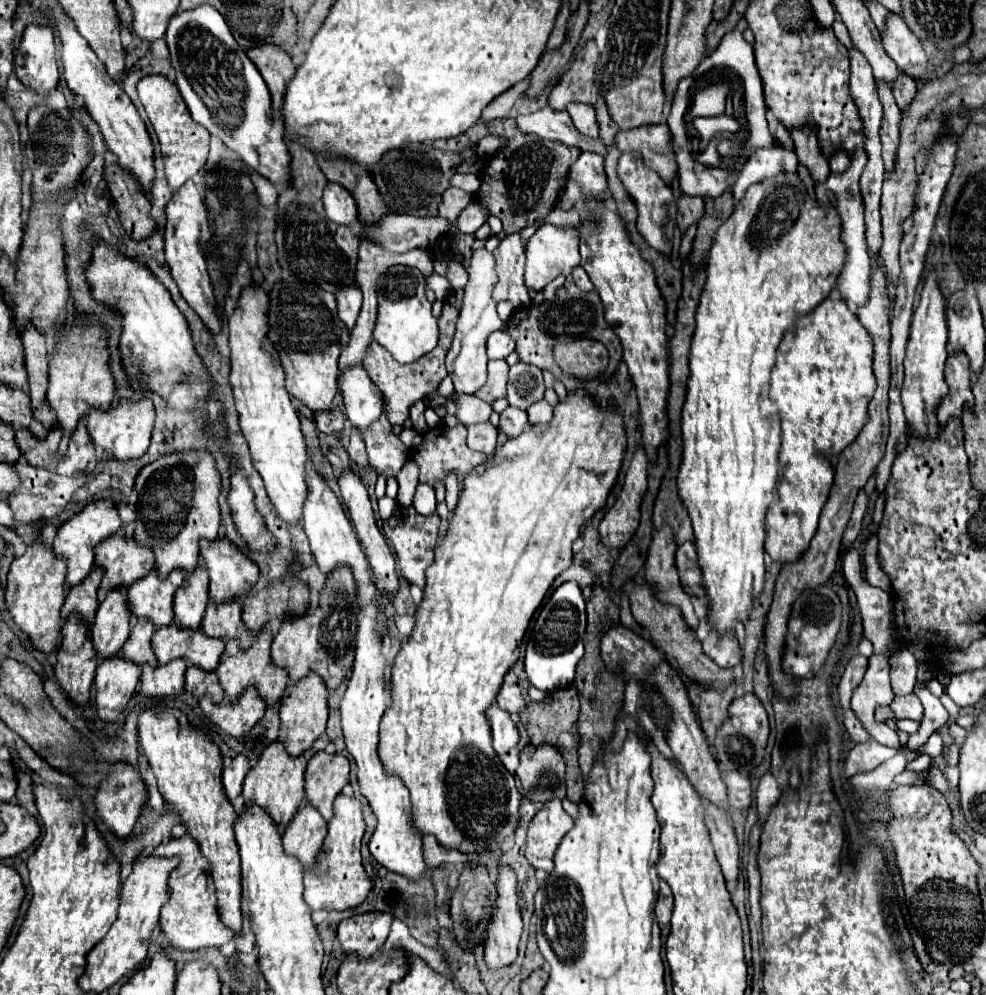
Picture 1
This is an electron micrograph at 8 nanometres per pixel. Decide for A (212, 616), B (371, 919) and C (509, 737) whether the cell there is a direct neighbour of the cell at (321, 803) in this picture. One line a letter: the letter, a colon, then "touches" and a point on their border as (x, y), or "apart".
A: apart
B: apart
C: apart

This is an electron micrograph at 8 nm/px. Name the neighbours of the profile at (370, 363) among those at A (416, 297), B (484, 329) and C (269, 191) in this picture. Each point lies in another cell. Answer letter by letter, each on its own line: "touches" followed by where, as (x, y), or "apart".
A: touches (411, 361)
B: touches (454, 332)
C: apart

